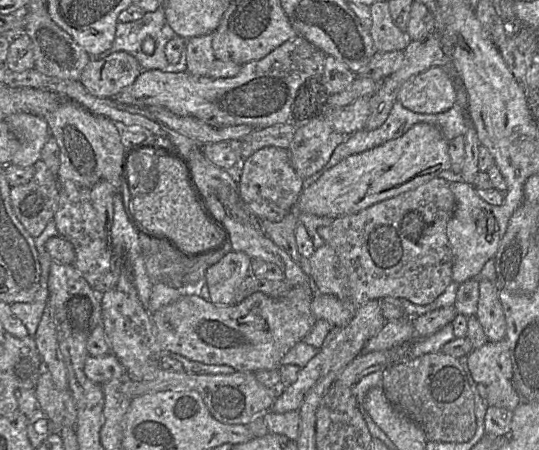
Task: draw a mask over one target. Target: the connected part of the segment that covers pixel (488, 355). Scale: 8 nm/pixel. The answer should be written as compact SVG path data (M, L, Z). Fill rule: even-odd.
M508 341L486 342L468 355L469 375L477 384L488 386L494 380L509 380L513 377Z

